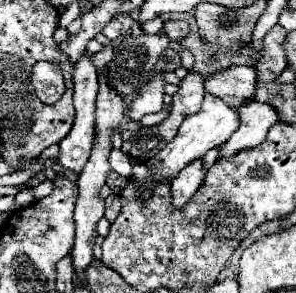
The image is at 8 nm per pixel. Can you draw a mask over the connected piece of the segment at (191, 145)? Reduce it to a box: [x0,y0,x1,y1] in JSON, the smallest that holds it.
[147,94,239,180]

